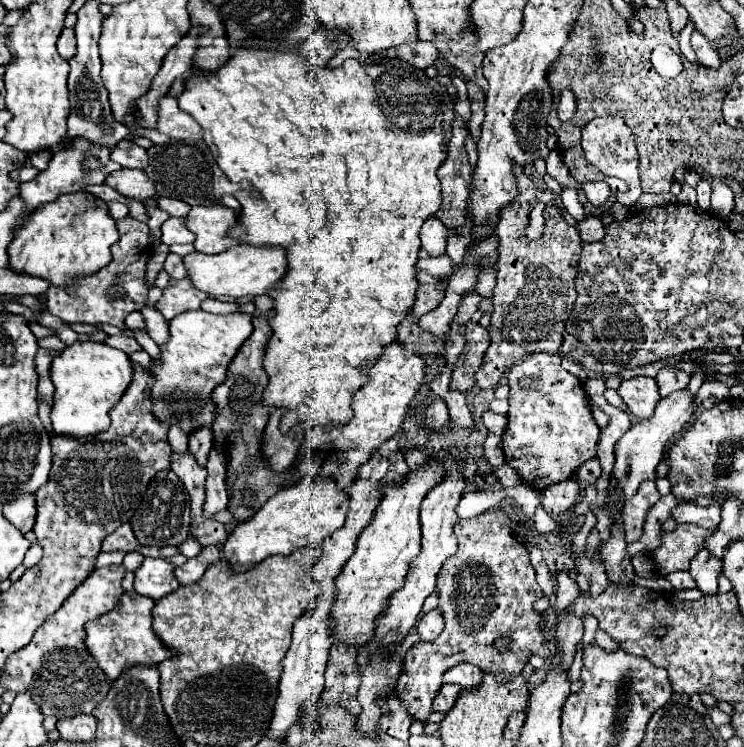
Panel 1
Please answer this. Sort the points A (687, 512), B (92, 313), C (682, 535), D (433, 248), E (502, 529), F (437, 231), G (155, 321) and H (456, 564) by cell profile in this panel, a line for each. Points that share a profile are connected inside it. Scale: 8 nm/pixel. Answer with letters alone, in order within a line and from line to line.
A
B
C
D F
E H
G

